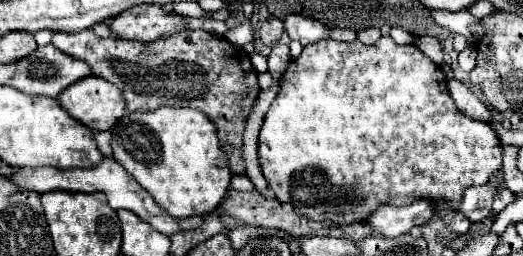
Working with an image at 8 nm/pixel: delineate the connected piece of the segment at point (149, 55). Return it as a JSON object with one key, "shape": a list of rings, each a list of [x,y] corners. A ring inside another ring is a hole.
{"shape":[[[86,29],[80,33],[54,33],[52,45],[66,55],[86,59],[86,63],[94,67],[94,75],[114,83],[122,91],[128,111],[144,113],[162,105],[204,111],[220,131],[232,173],[246,175],[242,135],[246,119],[258,99],[260,85],[244,49],[206,31],[182,31],[182,35],[168,35],[154,43],[134,43],[110,37],[102,39],[92,29]]]}

